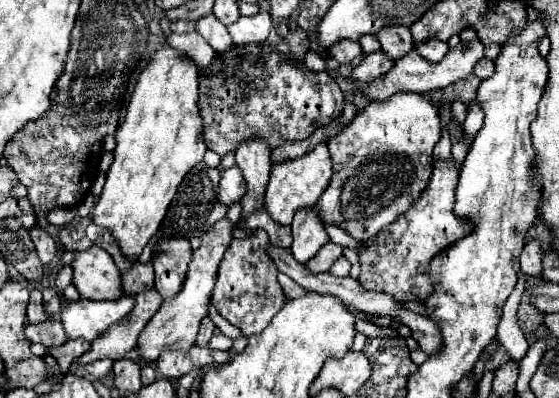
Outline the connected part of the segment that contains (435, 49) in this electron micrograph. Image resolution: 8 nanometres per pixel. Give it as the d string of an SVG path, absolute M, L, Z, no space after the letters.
M432 38L428 42L422 42L416 48L428 62L440 62L448 54L448 44L442 42L442 40L436 40L436 38Z

